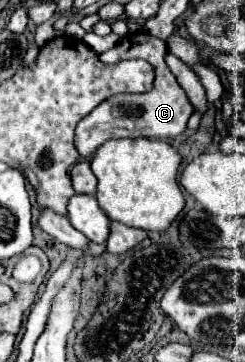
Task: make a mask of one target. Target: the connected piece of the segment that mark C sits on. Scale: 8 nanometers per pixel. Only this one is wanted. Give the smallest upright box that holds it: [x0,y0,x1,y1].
[75,31,193,158]

